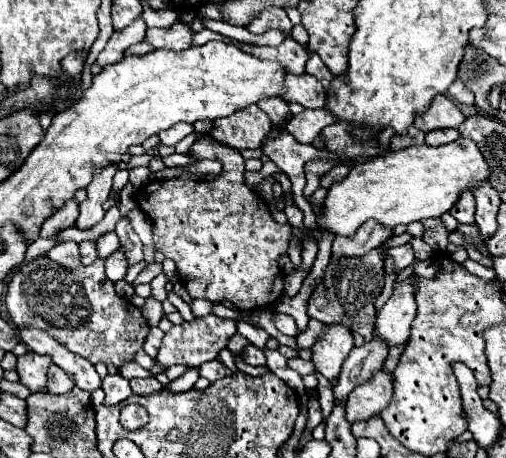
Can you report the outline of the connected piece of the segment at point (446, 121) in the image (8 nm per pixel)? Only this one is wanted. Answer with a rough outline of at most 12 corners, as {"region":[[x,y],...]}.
{"region":[[440,94],[414,126],[422,132],[456,128],[464,114]]}

